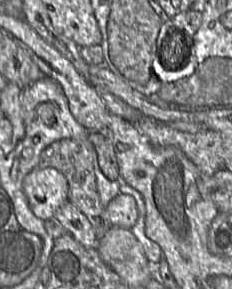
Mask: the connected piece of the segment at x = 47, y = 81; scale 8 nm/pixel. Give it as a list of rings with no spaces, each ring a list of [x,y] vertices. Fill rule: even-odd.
[[[43,77],[34,84],[21,90],[22,114],[33,113],[36,108],[35,103],[42,101],[50,103],[55,107],[54,120],[57,121],[58,108],[65,110],[69,108],[68,99],[61,85],[50,77]],[[43,100],[43,101],[42,101]]]

